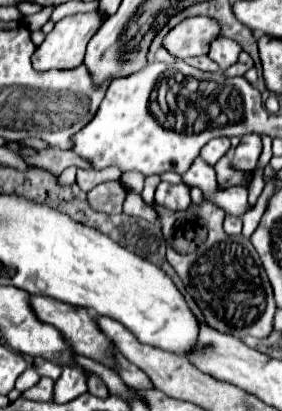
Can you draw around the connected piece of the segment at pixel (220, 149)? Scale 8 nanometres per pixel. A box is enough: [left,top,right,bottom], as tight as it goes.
[201,138,231,166]

